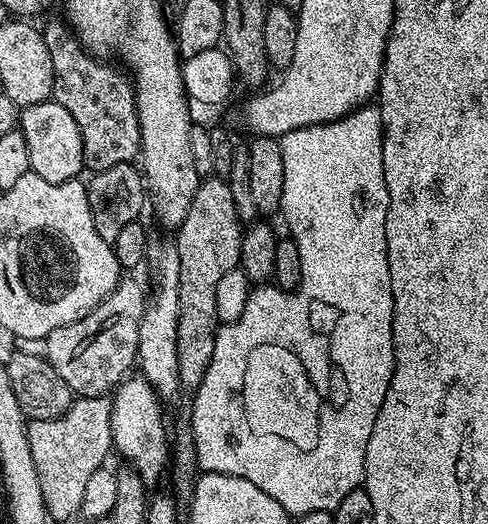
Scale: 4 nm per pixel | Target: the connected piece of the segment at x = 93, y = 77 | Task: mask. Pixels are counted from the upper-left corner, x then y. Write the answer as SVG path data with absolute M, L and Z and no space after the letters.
M61 19L50 20L42 28L44 46L48 46L48 55L52 58L54 67L54 95L53 100L72 118L76 118L76 126L80 126L80 138L84 144L84 165L91 173L108 170L108 166L129 164L139 159L142 151L140 142L140 126L138 125L138 111L134 101L134 86L131 77L121 67L113 68L113 63L91 54L83 48L69 24Z

